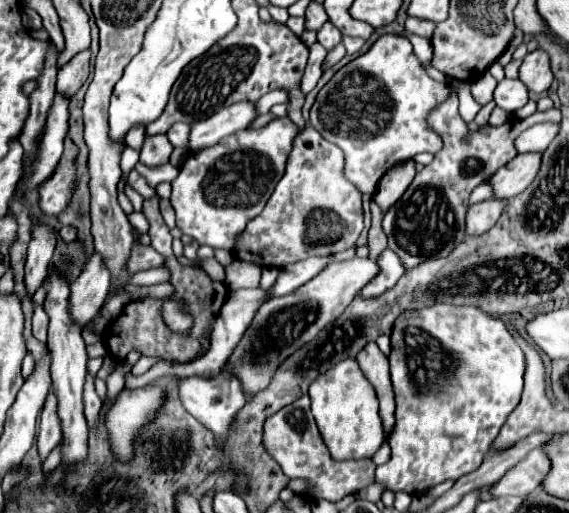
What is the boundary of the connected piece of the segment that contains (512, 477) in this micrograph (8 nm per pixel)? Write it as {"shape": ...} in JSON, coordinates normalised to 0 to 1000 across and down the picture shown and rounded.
{"shape":[[[937,875],[919,899],[912,899],[905,910],[898,910],[888,930],[880,930],[866,949],[866,969],[888,969],[888,965],[916,965],[926,969],[940,953],[951,949],[954,930],[961,926],[968,903],[961,887],[951,875]]]}

